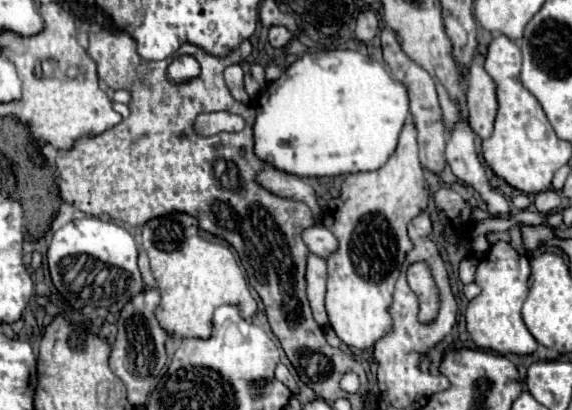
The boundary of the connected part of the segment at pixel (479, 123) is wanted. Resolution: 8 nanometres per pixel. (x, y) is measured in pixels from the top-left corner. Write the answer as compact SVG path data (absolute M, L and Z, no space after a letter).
M485 52L475 54L469 66L467 80L467 108L469 108L469 126L483 140L491 136L493 122L497 116L497 86L493 78L485 72Z

